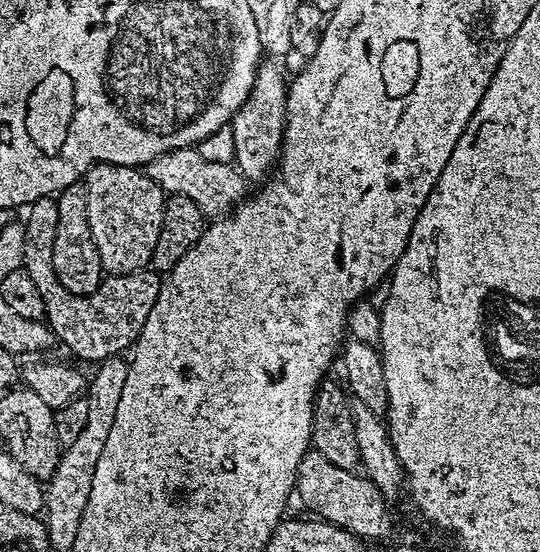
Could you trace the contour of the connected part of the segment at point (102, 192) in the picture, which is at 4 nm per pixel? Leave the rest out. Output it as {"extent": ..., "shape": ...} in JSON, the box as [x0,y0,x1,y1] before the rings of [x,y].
{"extent":[86,164,166,276],"shape":[[[93,164],[86,173],[86,214],[94,246],[98,250],[101,269],[109,276],[130,275],[148,268],[152,256],[157,255],[158,234],[163,230],[166,193],[148,176],[147,171],[127,164]]]}

